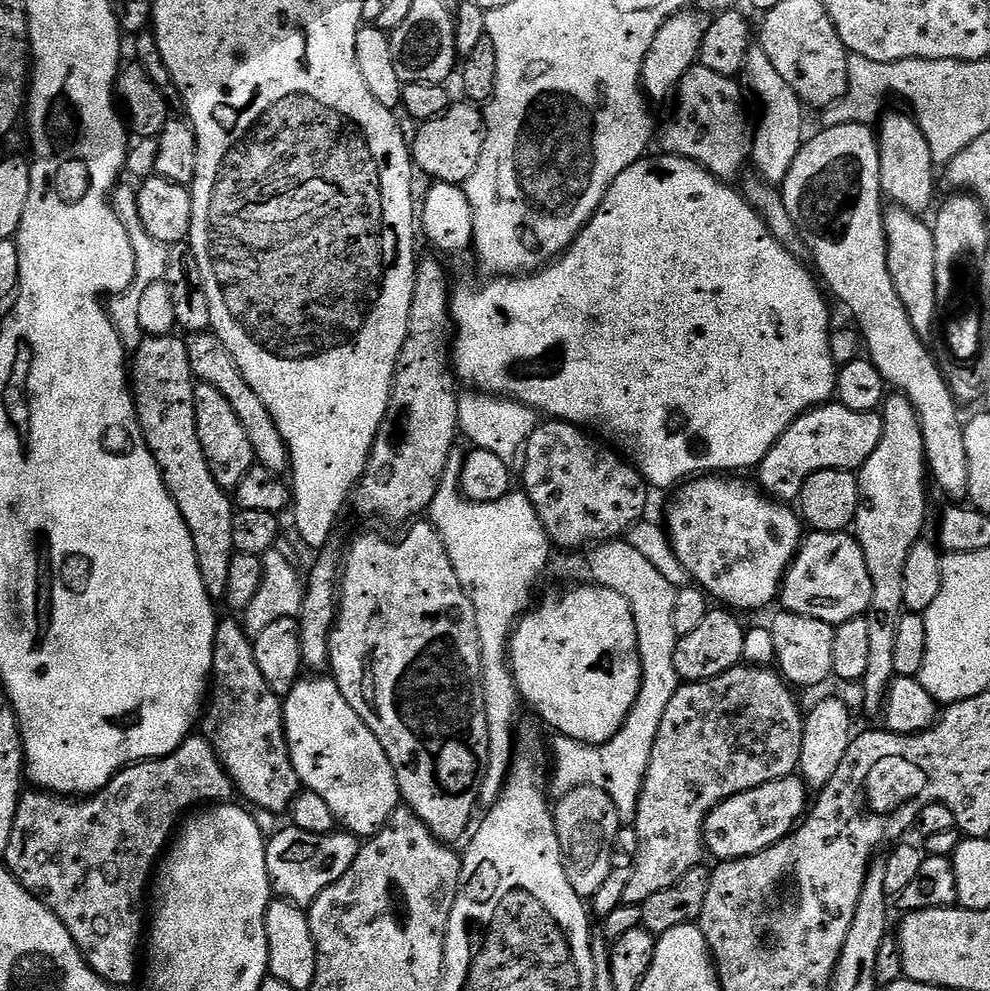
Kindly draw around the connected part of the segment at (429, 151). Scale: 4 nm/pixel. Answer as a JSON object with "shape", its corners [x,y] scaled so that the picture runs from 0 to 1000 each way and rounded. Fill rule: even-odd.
{"shape":[[[476,103],[458,104],[437,121],[429,121],[423,126],[420,138],[415,138],[414,152],[417,166],[433,178],[433,183],[445,186],[468,188],[475,176],[483,172],[483,159],[487,159],[489,146],[489,118],[486,110]]]}

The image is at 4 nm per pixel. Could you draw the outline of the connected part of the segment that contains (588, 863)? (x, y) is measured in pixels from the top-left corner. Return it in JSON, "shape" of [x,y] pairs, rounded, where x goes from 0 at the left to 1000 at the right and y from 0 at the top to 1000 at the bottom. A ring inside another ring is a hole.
{"shape":[[[588,793],[576,797],[576,801],[567,803],[561,808],[560,822],[566,861],[570,863],[572,886],[576,886],[576,894],[580,894],[580,898],[588,906],[597,906],[604,898],[604,894],[612,890],[618,877],[622,844],[628,835],[624,813],[620,813],[612,797]]]}

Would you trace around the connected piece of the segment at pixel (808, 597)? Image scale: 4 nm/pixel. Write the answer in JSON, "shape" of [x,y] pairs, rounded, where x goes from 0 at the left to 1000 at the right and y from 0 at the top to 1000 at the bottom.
{"shape":[[[817,536],[811,542],[808,556],[804,564],[792,580],[792,588],[788,590],[786,609],[793,618],[810,620],[814,624],[826,624],[830,628],[839,630],[854,630],[863,624],[873,622],[879,612],[881,602],[881,584],[879,575],[875,571],[875,563],[871,559],[871,551],[865,546],[864,540],[852,537]]]}

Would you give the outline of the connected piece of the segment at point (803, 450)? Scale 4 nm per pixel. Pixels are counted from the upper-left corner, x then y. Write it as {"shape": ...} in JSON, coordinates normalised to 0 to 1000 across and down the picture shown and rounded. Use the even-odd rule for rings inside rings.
{"shape":[[[837,406],[821,412],[820,415],[808,420],[792,436],[790,442],[786,444],[779,454],[774,458],[774,462],[766,470],[768,484],[766,488],[775,499],[781,505],[789,507],[804,507],[808,504],[808,496],[812,492],[812,487],[827,476],[834,474],[868,474],[873,467],[887,454],[887,448],[893,441],[893,422],[888,415],[868,416],[859,414],[851,410],[847,406]]]}

